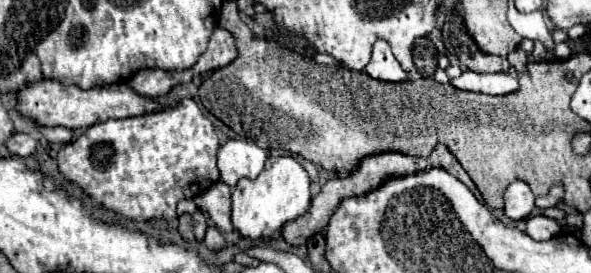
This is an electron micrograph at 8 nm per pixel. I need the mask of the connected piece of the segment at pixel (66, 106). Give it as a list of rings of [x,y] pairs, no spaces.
[[[38,80],[34,84],[26,84],[22,90],[18,90],[18,100],[16,100],[16,110],[32,120],[38,126],[54,128],[54,126],[64,126],[64,128],[90,128],[98,122],[106,122],[110,118],[128,118],[128,116],[140,116],[140,114],[150,114],[160,110],[162,106],[148,100],[140,98],[132,88],[126,84],[112,84],[112,86],[102,86],[102,88],[92,88],[92,90],[82,90],[78,86],[64,86],[60,82],[52,80]]]

